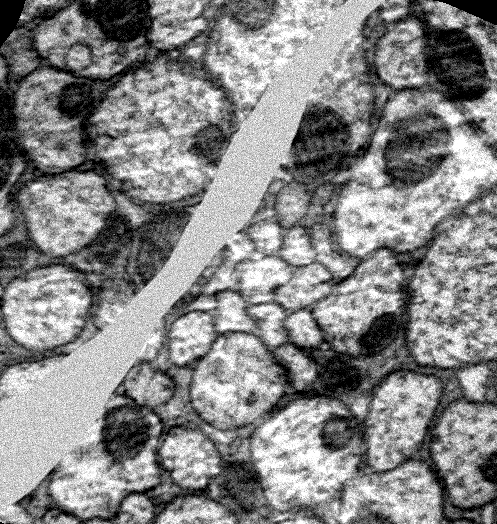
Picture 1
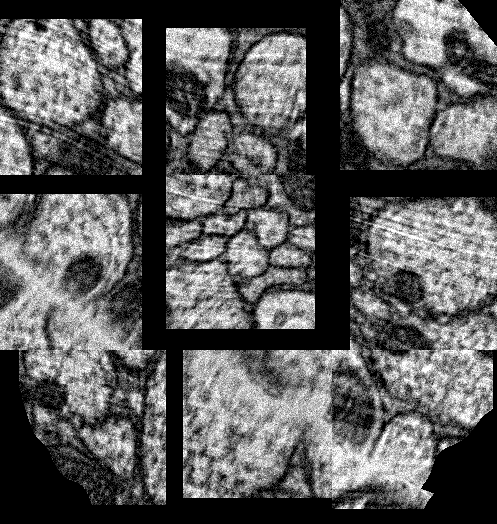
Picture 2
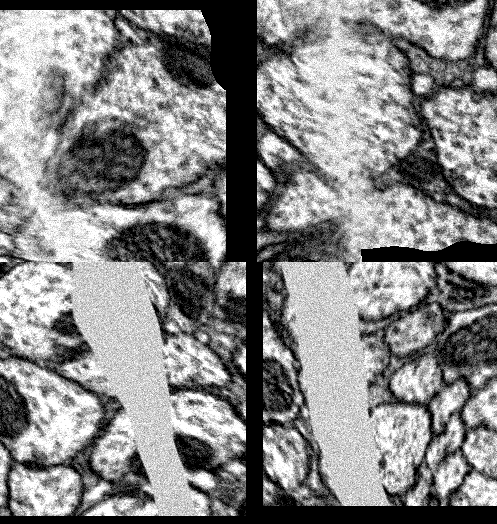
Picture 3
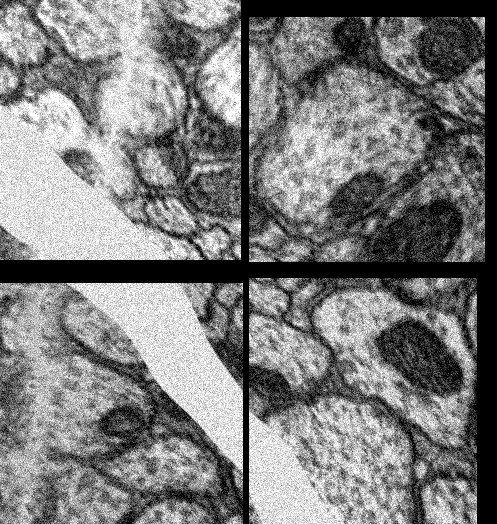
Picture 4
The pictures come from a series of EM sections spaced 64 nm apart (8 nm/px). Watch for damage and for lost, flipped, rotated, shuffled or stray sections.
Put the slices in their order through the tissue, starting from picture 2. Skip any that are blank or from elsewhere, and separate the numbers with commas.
2, 1, 4, 3

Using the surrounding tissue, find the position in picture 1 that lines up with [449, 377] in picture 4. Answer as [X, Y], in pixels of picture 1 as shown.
[440, 131]

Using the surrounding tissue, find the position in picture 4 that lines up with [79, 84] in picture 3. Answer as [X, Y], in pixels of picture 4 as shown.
[399, 175]

